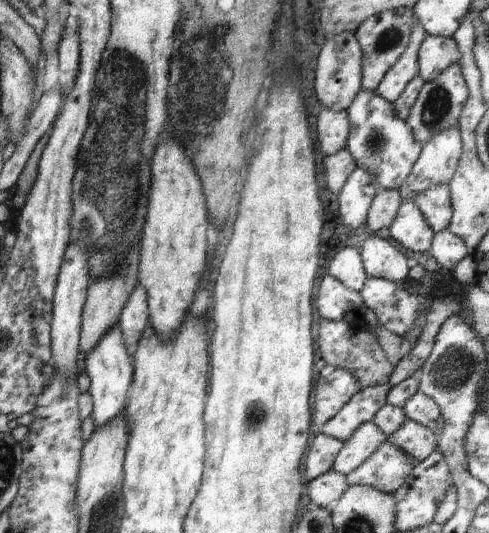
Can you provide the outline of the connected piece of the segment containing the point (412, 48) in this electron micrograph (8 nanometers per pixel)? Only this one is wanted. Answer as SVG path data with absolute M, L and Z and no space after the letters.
M417 21L412 29L407 49L391 70L385 74L379 87L375 90L378 96L394 104L407 87L407 84L409 84L415 76L419 75L418 51L426 36L427 33L425 33L425 30Z

